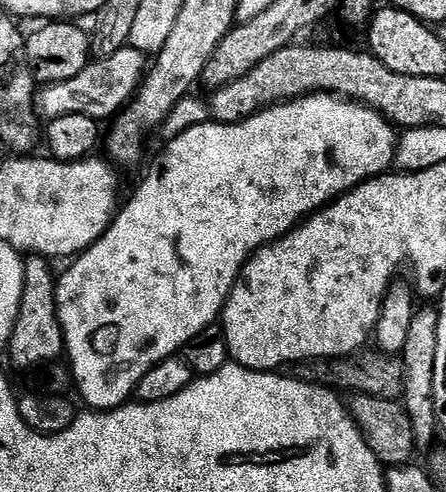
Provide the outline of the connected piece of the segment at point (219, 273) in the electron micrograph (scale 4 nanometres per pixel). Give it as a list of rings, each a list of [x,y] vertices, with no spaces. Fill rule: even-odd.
[[[309,94],[306,98],[296,98],[294,102],[282,102],[280,106],[271,106],[253,114],[245,122],[236,122],[224,126],[222,122],[212,120],[195,126],[183,132],[177,138],[170,138],[164,144],[165,151],[161,154],[161,163],[153,162],[145,179],[137,186],[137,192],[130,196],[129,203],[118,209],[114,219],[105,230],[105,235],[90,246],[82,254],[76,255],[68,263],[65,271],[60,271],[57,278],[57,319],[65,337],[65,354],[71,371],[71,382],[81,393],[88,409],[93,412],[117,410],[126,405],[134,397],[139,380],[151,372],[155,364],[174,357],[184,351],[185,345],[199,332],[214,325],[220,319],[225,302],[237,279],[241,277],[241,269],[245,261],[270,242],[279,240],[285,234],[290,234],[300,226],[305,219],[310,218],[324,206],[342,198],[349,190],[363,184],[368,178],[378,178],[394,165],[397,156],[398,131],[392,122],[388,122],[379,111],[364,106],[361,102],[351,102],[347,98],[338,98],[336,94]]]

